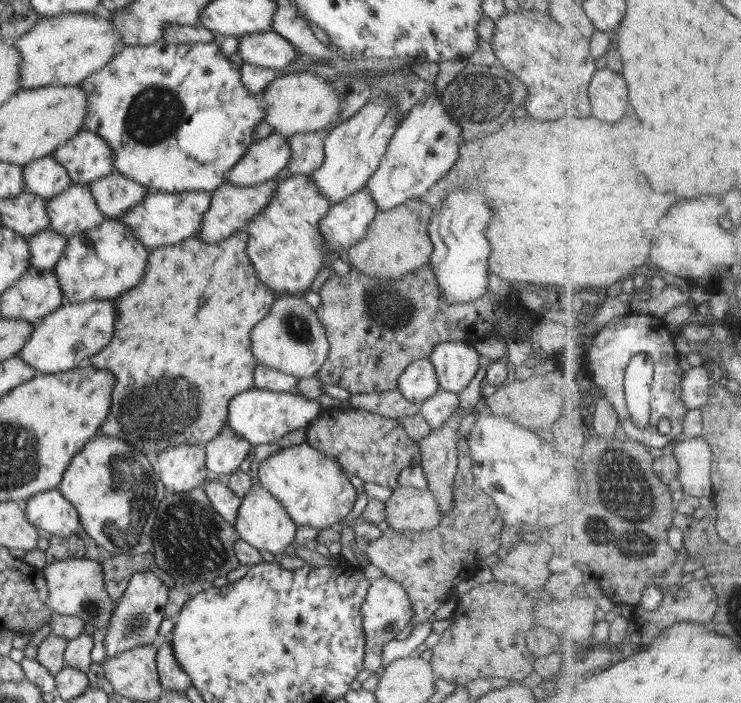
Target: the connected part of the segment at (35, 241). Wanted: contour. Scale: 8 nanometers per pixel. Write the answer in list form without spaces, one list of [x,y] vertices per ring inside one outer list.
[[[47,227],[28,238],[30,267],[38,272],[53,270],[66,249],[66,236]]]

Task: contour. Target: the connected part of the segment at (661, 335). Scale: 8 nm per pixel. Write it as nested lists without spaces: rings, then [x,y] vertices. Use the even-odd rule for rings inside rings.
[[[637,313],[628,317],[616,318],[604,328],[602,333],[586,342],[590,342],[590,344],[586,348],[586,354],[582,354],[584,360],[581,362],[581,368],[590,370],[584,374],[592,374],[594,382],[598,382],[602,386],[602,396],[610,398],[618,412],[622,414],[621,419],[624,420],[624,426],[630,437],[649,447],[665,450],[666,446],[672,444],[674,438],[680,438],[684,434],[686,417],[691,411],[688,402],[684,400],[683,383],[687,372],[684,372],[684,368],[680,366],[682,355],[676,348],[675,334],[668,328],[668,322],[664,320],[663,316]],[[640,353],[650,354],[657,362],[657,381],[653,386],[653,420],[650,429],[644,429],[636,424],[627,399],[628,366],[631,366],[634,357]],[[662,418],[670,419],[673,428],[670,434],[664,435],[660,432],[658,424],[662,422]]]

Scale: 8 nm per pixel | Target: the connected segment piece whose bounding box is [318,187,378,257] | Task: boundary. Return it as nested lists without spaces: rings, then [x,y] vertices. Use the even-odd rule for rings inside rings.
[[[366,187],[331,205],[326,217],[318,223],[318,230],[326,240],[324,246],[328,246],[328,254],[333,257],[343,248],[355,245],[364,238],[366,227],[376,217],[376,213],[376,204]]]

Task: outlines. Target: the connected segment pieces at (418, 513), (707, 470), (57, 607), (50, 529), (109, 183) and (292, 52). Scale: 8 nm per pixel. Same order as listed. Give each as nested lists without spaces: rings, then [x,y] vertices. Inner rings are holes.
[[[398,486],[393,489],[384,506],[385,520],[393,530],[434,530],[443,518],[440,505],[430,488],[420,490],[410,486]]]
[[[692,437],[688,442],[675,446],[674,455],[682,466],[680,481],[685,494],[695,497],[712,496],[715,492],[713,479],[715,451],[706,437]]]
[[[65,558],[48,563],[42,568],[47,583],[47,605],[53,612],[81,618],[85,624],[92,624],[98,630],[106,630],[110,618],[119,601],[112,601],[106,591],[103,566],[95,560],[82,558]]]
[[[58,488],[33,494],[26,501],[25,515],[30,524],[48,536],[69,537],[81,530],[78,510]]]
[[[114,172],[90,182],[90,192],[98,210],[106,217],[119,217],[130,207],[138,205],[146,195],[148,188],[140,182],[134,182],[122,174]]]
[[[271,30],[240,37],[238,54],[246,64],[262,68],[283,68],[300,59],[300,52]]]

